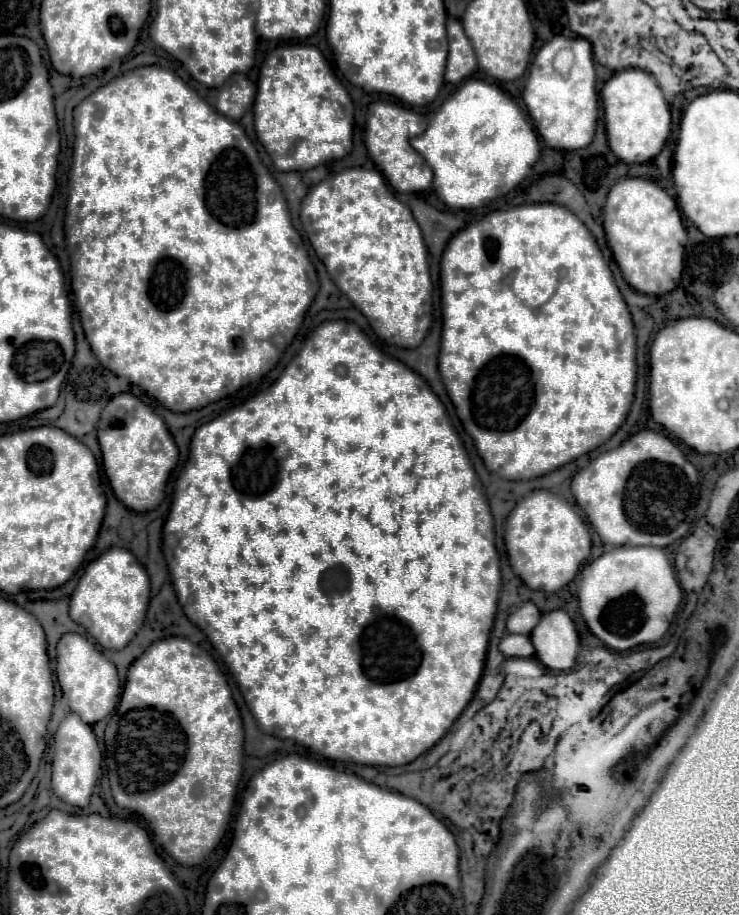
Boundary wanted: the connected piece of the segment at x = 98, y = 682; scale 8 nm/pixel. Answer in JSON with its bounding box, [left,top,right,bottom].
[55,634,121,724]

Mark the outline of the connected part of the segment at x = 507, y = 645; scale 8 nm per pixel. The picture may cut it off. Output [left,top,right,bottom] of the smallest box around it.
[499,634,535,658]

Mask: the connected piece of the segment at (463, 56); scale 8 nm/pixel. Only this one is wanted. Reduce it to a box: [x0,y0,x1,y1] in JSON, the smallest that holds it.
[445,18,477,84]

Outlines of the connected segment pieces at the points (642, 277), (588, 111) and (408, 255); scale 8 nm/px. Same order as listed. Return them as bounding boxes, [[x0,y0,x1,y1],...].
[[603,178,687,296],[523,36,599,150],[301,167,433,348]]

